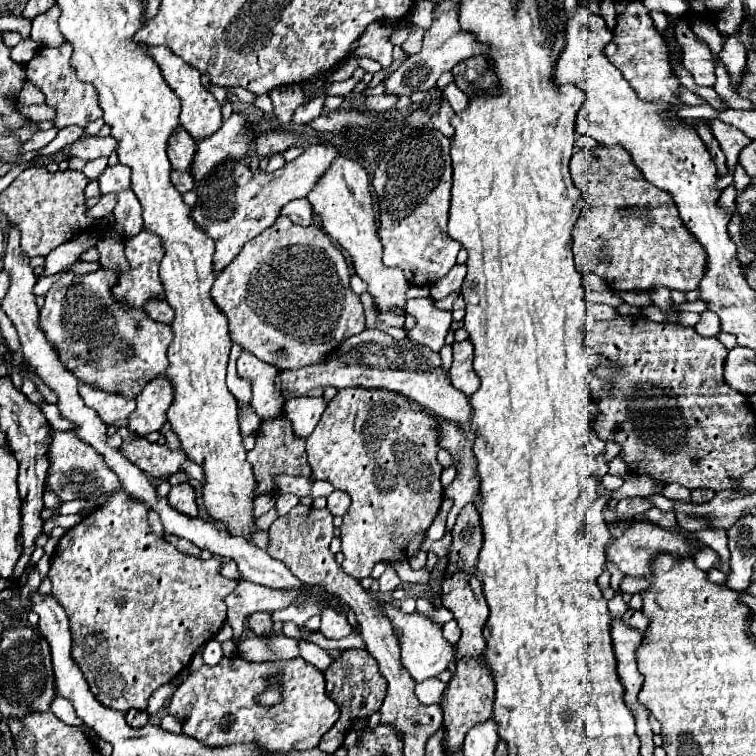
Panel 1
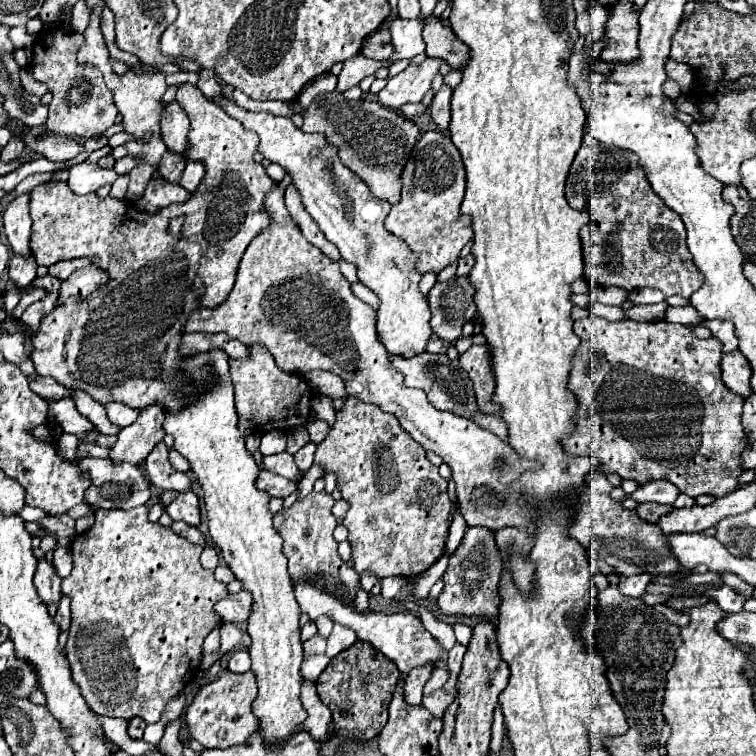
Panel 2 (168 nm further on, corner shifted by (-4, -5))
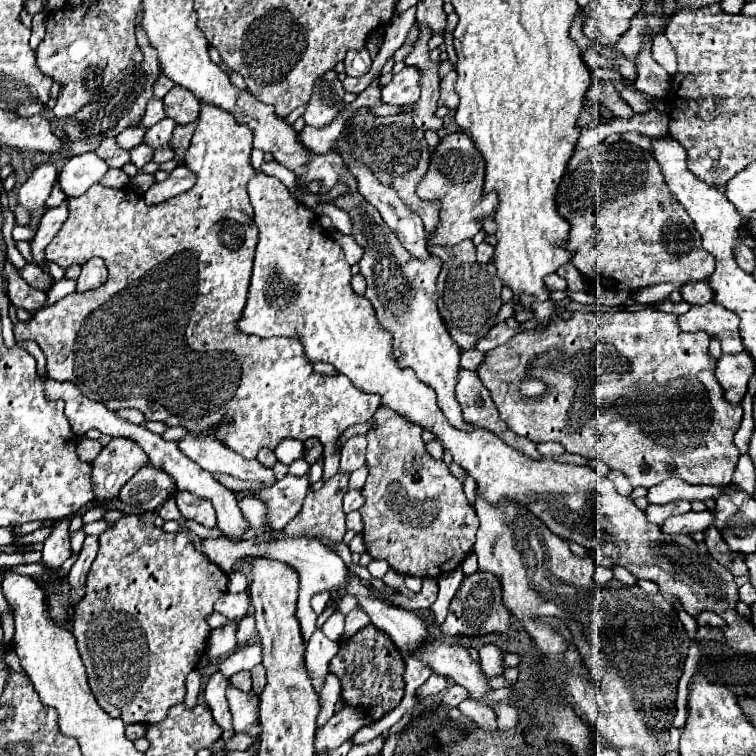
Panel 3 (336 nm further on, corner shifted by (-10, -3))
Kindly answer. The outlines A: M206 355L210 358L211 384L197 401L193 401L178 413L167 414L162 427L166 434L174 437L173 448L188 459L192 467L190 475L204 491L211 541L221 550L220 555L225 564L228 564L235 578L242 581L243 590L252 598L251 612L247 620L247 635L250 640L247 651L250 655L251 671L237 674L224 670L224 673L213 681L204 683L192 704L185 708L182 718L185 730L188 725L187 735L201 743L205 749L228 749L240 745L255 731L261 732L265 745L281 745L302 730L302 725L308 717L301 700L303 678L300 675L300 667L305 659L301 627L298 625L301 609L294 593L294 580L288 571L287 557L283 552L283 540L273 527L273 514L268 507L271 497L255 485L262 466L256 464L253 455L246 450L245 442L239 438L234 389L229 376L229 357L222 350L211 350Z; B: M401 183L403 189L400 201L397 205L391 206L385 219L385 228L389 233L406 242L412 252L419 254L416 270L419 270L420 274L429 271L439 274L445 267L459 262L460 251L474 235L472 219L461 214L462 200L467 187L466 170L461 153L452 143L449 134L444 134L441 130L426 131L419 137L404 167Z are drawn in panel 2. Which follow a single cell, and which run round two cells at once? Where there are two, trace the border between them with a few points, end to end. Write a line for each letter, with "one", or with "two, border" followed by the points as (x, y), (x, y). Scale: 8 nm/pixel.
A: two, border (251, 671), (256, 682), (256, 695), (250, 707), (258, 721), (259, 730)
B: one

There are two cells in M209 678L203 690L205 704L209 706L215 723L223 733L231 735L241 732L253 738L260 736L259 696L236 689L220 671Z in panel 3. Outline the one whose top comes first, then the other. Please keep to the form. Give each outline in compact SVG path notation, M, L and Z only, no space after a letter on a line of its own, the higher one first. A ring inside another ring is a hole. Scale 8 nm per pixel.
M220 671L209 678L210 680L203 690L205 704L209 706L215 723L221 727L223 733L231 735L233 734L233 718L225 695L227 684L230 684L230 680Z
M227 684L225 695L233 718L233 732L246 733L253 738L260 736L259 696L253 692L244 693L232 684Z

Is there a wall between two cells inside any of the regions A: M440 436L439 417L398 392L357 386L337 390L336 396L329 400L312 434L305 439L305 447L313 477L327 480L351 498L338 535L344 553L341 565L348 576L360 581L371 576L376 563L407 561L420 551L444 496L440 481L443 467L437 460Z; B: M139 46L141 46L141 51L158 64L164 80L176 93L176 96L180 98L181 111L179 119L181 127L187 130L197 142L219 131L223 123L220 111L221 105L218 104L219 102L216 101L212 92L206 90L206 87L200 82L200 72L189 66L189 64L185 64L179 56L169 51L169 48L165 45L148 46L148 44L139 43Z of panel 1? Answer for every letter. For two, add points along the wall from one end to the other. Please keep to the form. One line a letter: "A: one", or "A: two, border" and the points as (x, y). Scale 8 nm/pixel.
A: one
B: one

